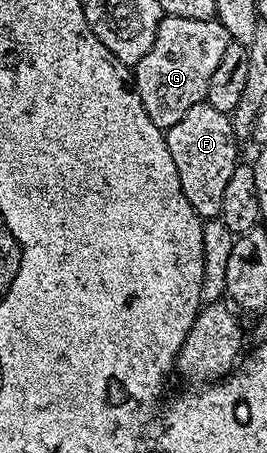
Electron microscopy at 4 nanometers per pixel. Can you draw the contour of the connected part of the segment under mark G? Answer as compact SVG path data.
M164 16L163 22L157 27L157 35L153 39L153 47L133 67L133 88L145 107L145 115L153 119L158 129L166 130L178 123L189 111L189 107L204 104L209 91L209 79L213 79L213 71L217 71L217 63L221 63L221 55L225 55L225 47L229 38L225 27L217 19L181 19L180 17Z

